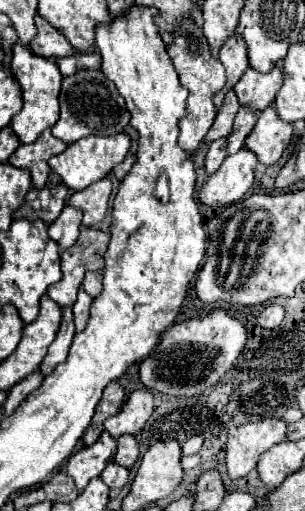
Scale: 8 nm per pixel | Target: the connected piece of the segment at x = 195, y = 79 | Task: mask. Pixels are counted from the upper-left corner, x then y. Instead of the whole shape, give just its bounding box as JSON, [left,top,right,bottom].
[168,22,226,154]

